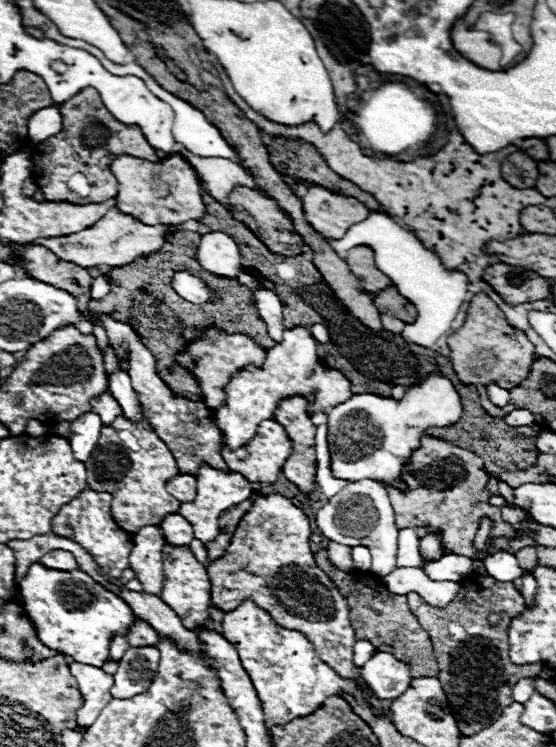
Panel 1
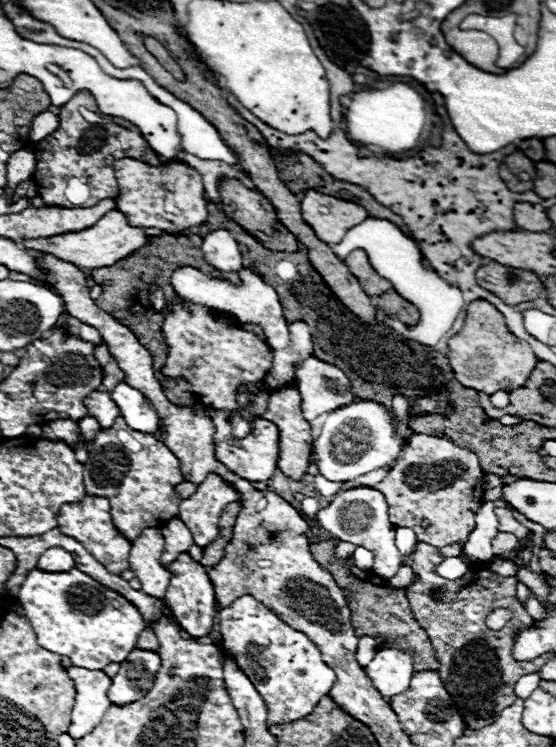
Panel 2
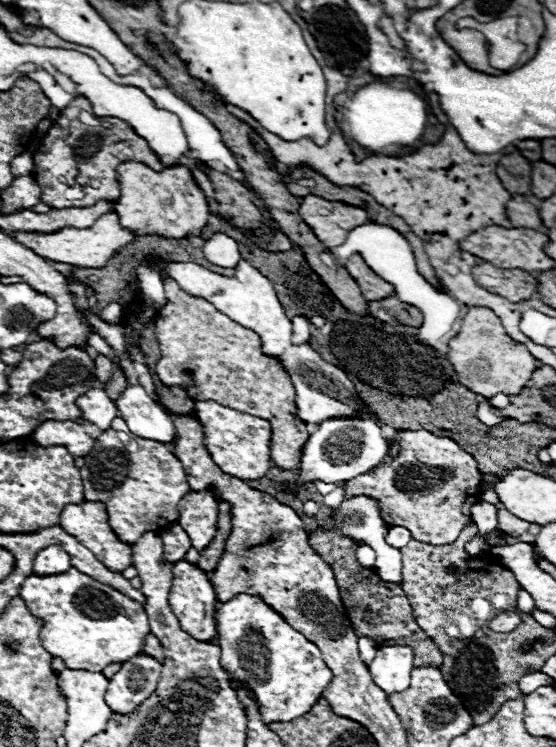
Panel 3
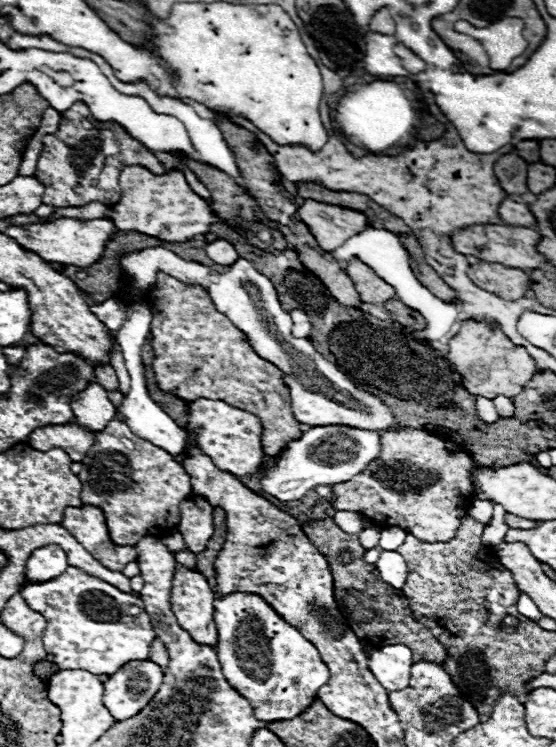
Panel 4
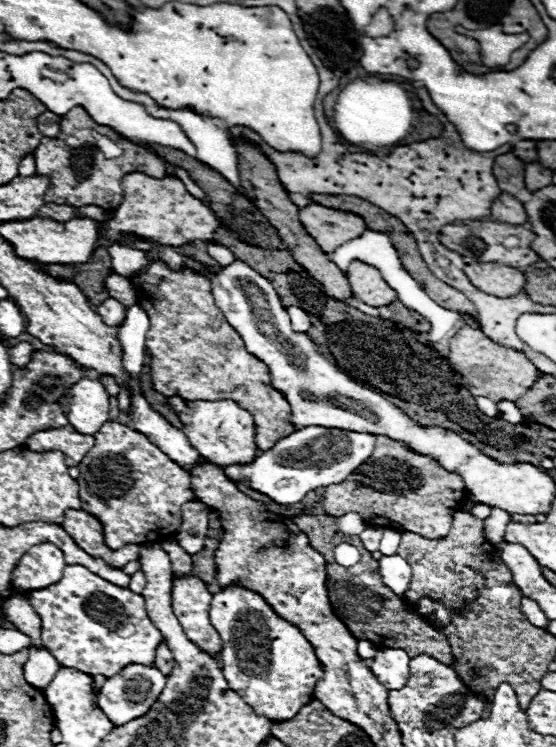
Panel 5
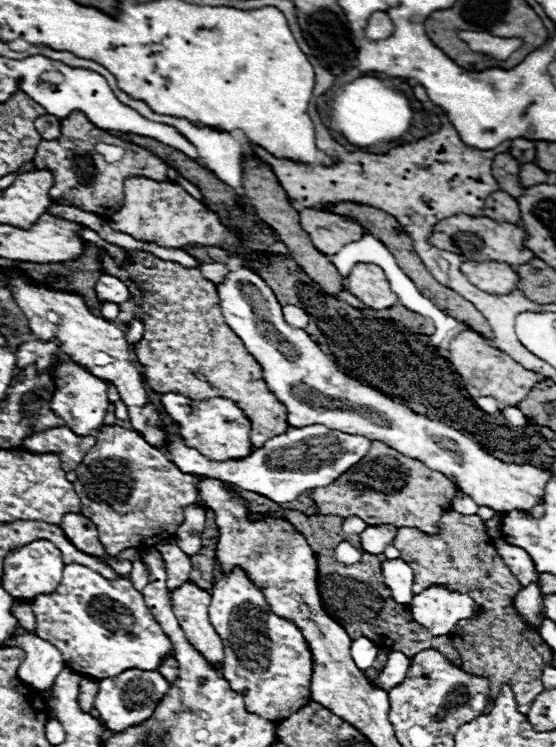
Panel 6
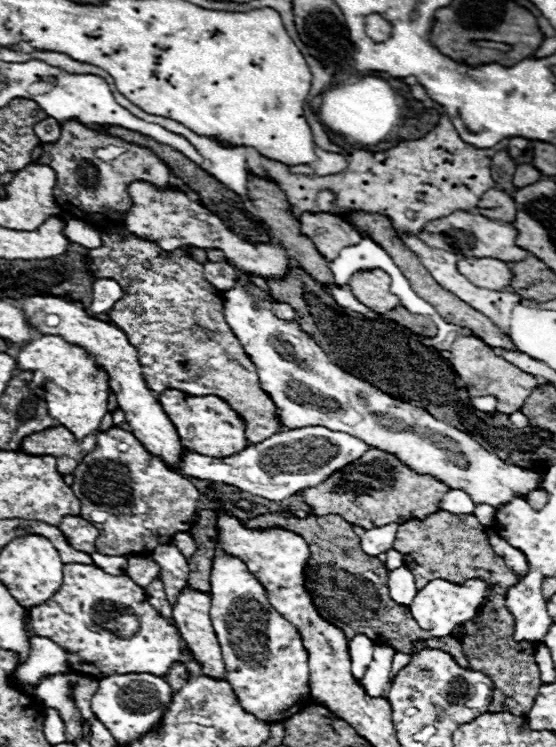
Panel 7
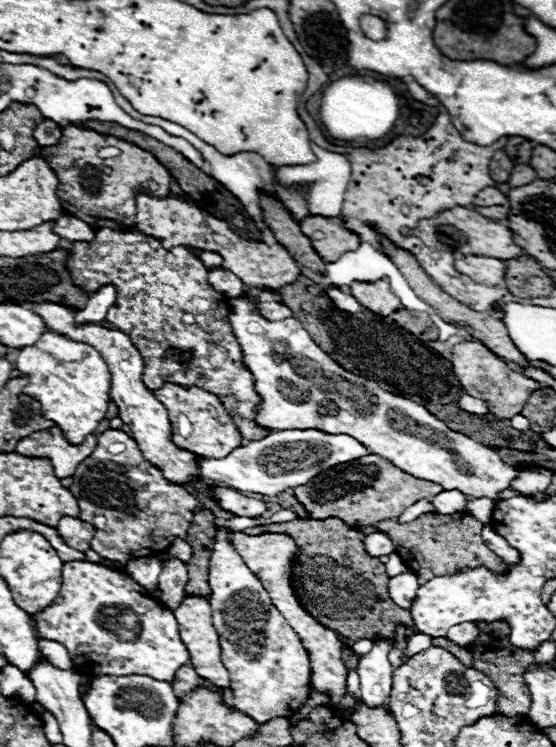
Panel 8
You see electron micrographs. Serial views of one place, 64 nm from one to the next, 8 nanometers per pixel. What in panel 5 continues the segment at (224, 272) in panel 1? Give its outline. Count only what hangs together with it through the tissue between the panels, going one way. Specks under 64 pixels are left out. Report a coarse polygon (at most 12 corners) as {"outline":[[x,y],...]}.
{"outline":[[208,244],[210,258],[220,266],[236,260],[234,252],[224,244]]}

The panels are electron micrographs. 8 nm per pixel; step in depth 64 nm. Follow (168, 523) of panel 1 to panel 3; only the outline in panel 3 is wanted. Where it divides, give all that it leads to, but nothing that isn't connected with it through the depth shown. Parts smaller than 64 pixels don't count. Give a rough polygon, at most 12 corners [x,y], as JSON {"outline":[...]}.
{"outline":[[178,522],[160,536],[162,562],[178,562],[192,546]]}

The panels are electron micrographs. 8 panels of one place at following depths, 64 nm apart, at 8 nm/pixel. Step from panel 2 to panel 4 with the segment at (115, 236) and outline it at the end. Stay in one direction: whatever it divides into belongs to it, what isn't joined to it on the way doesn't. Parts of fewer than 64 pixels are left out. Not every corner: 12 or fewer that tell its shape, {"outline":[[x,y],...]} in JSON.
{"outline":[[110,218],[8,226],[6,236],[46,262],[96,264]]}

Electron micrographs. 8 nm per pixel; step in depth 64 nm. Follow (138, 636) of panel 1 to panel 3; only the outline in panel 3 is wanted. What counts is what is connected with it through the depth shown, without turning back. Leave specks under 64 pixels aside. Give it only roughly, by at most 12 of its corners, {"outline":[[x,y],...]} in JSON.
{"outline":[[154,634],[144,640],[144,652],[164,662],[162,644]]}

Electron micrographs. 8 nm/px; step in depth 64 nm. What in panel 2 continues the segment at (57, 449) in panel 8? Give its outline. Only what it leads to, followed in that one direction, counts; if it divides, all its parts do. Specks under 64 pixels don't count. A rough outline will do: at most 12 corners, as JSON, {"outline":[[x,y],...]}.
{"outline":[[72,420],[46,422],[44,440],[64,440],[74,448],[80,432]]}

